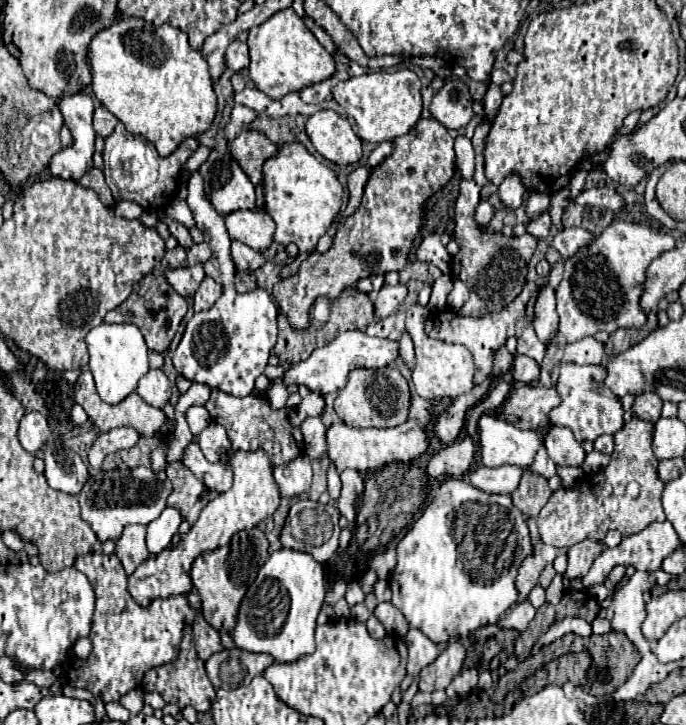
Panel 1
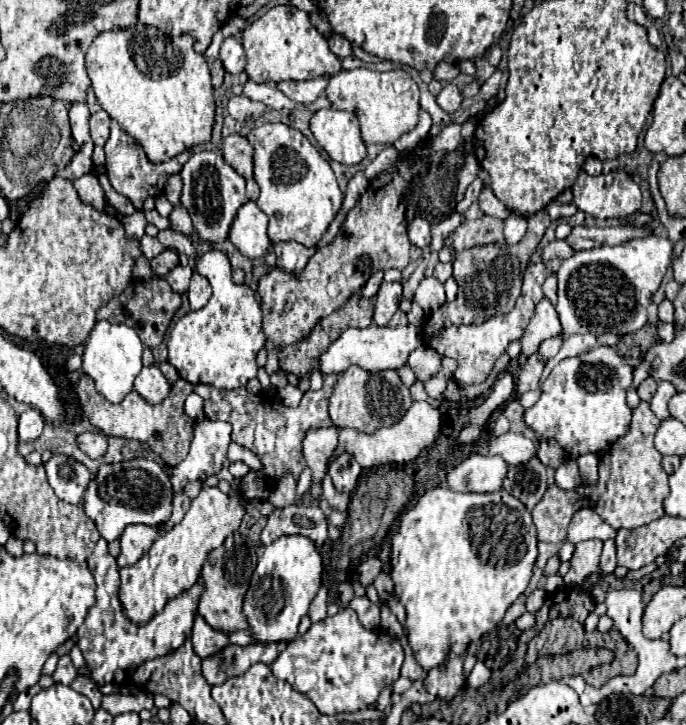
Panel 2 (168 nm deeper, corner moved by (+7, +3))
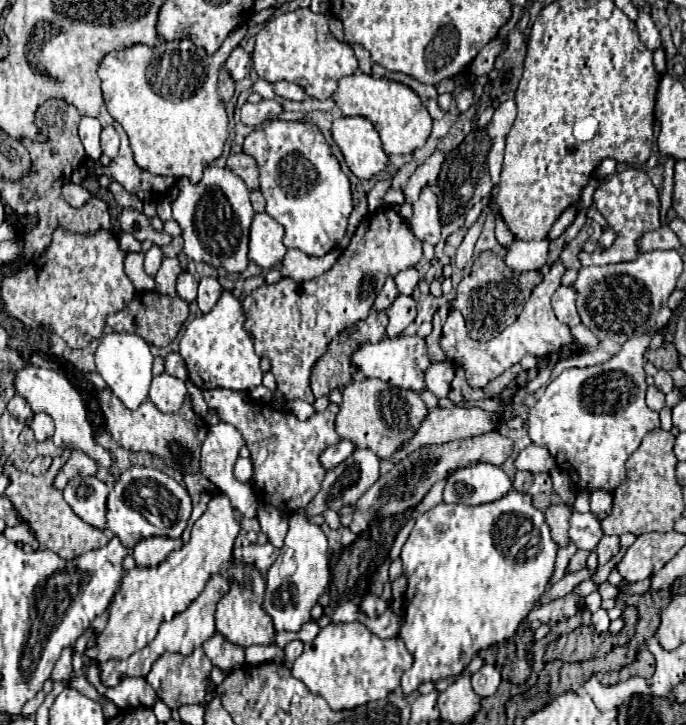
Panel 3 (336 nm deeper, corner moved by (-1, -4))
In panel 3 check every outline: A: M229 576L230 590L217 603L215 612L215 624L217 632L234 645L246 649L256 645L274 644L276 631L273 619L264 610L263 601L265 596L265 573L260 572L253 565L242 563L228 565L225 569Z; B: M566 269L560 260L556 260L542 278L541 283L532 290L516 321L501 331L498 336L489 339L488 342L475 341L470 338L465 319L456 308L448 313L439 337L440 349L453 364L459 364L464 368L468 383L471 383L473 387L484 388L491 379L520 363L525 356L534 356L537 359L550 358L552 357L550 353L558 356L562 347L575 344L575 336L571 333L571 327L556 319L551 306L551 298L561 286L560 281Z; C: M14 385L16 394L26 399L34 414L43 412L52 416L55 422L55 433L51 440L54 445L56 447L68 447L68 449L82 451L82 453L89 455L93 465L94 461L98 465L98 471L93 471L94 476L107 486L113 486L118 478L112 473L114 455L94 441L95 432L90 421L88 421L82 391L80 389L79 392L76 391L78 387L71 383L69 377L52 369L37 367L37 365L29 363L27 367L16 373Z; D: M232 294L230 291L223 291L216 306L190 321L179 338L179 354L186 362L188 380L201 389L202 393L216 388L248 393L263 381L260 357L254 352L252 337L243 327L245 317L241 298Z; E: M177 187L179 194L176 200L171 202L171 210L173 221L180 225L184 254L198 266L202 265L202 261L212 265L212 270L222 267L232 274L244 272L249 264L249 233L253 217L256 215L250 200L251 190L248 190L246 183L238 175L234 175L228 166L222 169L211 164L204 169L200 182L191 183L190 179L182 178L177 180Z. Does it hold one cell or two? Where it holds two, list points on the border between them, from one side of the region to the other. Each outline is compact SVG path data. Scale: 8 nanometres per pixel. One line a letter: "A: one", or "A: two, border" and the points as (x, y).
A: one
B: one
C: one
D: one
E: one

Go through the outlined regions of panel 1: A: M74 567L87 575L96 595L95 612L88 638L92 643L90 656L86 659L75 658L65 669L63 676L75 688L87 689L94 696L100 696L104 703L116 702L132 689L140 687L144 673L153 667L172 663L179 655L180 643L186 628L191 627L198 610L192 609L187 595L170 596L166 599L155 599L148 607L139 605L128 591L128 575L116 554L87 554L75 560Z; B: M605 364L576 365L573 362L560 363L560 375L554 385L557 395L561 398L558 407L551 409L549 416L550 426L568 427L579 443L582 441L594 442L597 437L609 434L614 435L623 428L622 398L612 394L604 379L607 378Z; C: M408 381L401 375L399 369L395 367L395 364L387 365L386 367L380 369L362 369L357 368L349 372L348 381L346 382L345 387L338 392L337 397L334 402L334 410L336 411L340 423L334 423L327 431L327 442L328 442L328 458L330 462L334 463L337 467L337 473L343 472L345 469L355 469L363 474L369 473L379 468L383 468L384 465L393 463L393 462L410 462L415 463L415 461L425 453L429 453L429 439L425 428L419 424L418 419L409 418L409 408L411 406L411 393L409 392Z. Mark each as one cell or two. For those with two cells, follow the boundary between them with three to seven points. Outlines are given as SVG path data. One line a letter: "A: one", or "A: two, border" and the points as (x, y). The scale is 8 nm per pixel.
A: one
B: one
C: two, border (408, 418), (395, 426), (389, 427), (358, 427), (340, 422)

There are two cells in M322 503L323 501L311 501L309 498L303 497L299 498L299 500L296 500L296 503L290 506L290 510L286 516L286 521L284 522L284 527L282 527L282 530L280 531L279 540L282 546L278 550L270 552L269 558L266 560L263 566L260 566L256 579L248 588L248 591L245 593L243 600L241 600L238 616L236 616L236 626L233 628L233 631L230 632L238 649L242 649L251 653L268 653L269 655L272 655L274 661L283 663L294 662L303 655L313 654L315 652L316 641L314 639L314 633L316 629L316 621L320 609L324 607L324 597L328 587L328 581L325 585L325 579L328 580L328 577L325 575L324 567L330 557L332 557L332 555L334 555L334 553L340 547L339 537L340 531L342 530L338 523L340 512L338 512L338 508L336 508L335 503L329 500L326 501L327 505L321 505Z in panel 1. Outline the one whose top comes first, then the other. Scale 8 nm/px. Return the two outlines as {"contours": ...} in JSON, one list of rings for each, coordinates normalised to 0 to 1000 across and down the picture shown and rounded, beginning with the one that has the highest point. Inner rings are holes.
{"contours":[[[[446,686],[431,690],[431,694],[423,698],[407,745],[411,754],[453,764],[461,774],[475,779],[496,754],[494,741],[499,730],[493,721],[496,706],[488,694],[480,690],[475,691],[477,697],[468,697],[469,694],[471,691],[453,691]]],[[[410,753],[405,759],[394,761],[392,770],[388,772],[383,781],[379,781],[373,799],[362,811],[360,818],[357,818],[357,822],[354,823],[354,828],[351,828],[347,850],[344,850],[344,863],[340,866],[340,870],[335,872],[337,877],[340,877],[340,883],[343,883],[341,887],[345,891],[345,894],[366,901],[391,901],[392,903],[397,903],[399,912],[413,914],[429,913],[442,903],[456,902],[461,895],[461,884],[458,881],[461,857],[466,840],[472,837],[472,823],[478,810],[478,801],[474,807],[474,799],[478,800],[478,796],[477,793],[474,793],[472,782],[474,779],[465,777],[465,774],[461,774],[456,766],[443,763],[440,760],[430,760],[424,756],[415,756]]]]}

